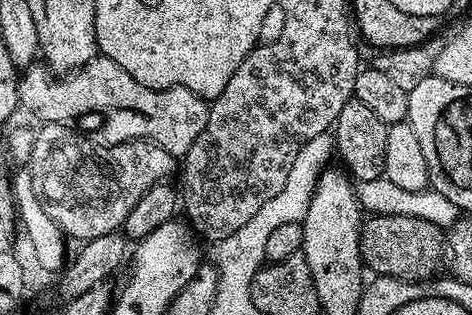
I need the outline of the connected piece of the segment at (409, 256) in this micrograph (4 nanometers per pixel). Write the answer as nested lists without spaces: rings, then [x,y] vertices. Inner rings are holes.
[[[370,215],[361,226],[361,263],[370,273],[400,280],[428,282],[438,275],[447,256],[442,225],[414,216]]]

